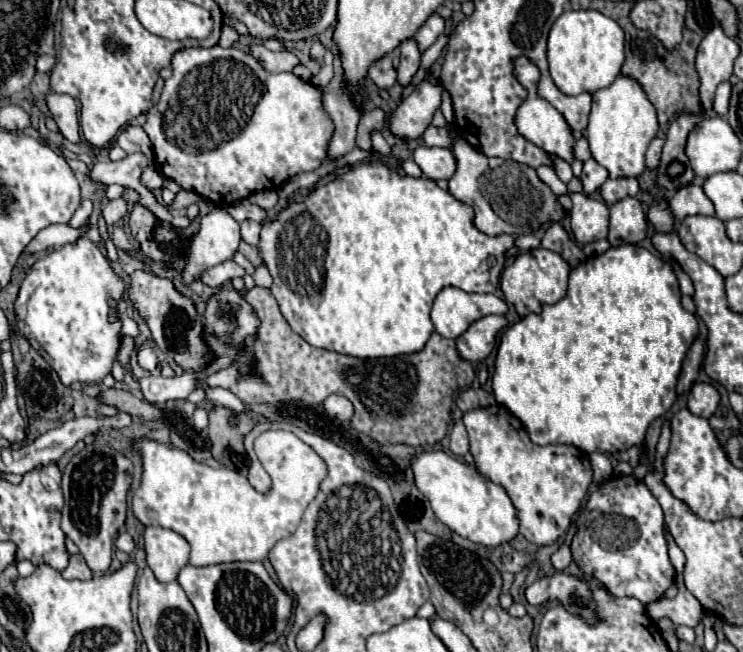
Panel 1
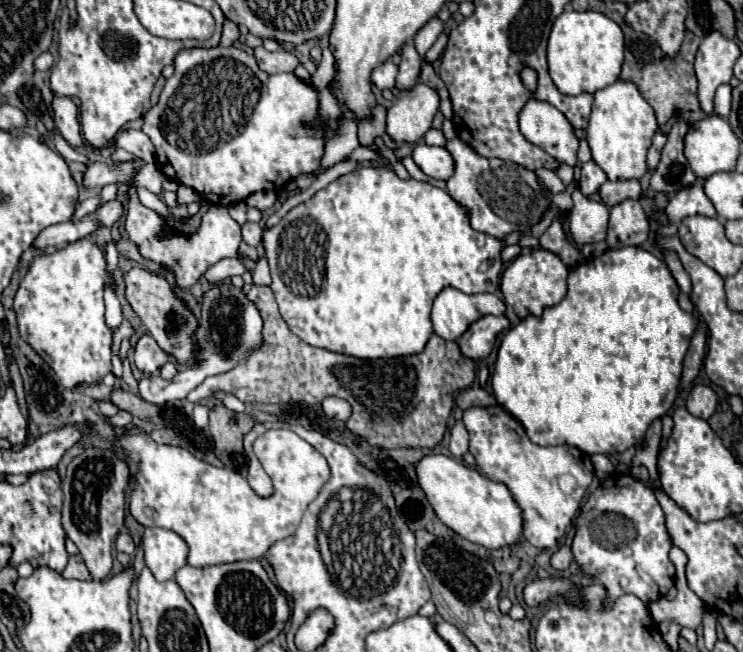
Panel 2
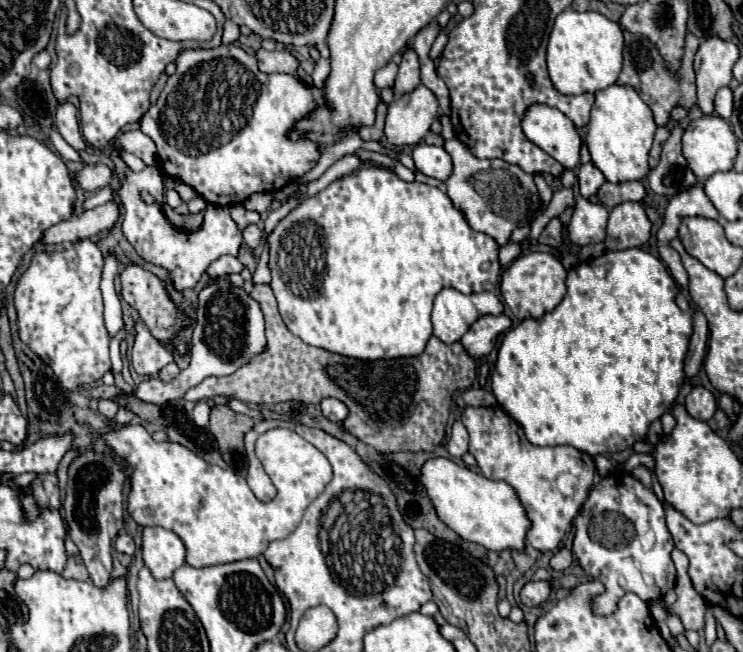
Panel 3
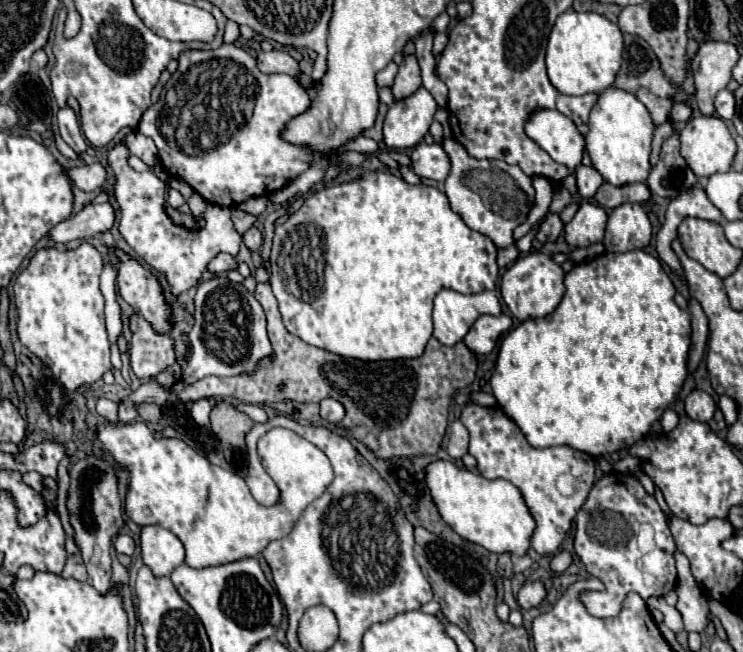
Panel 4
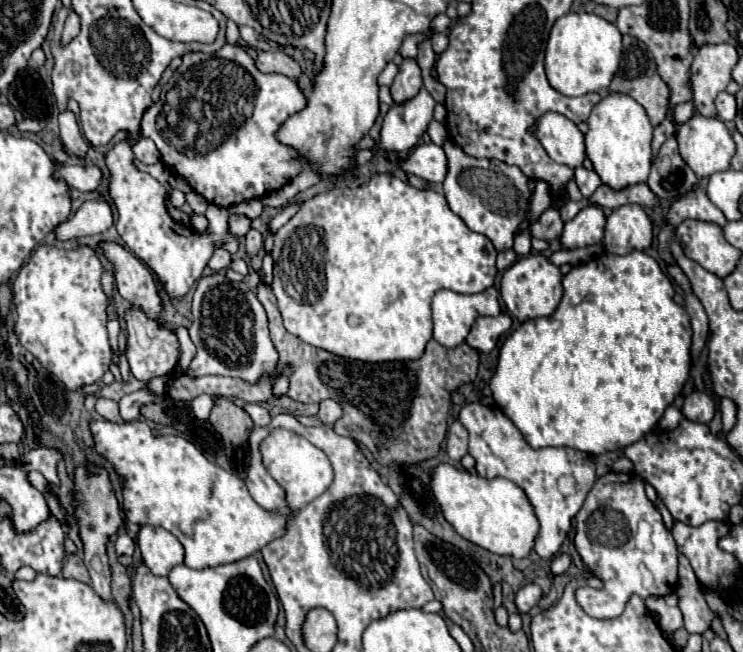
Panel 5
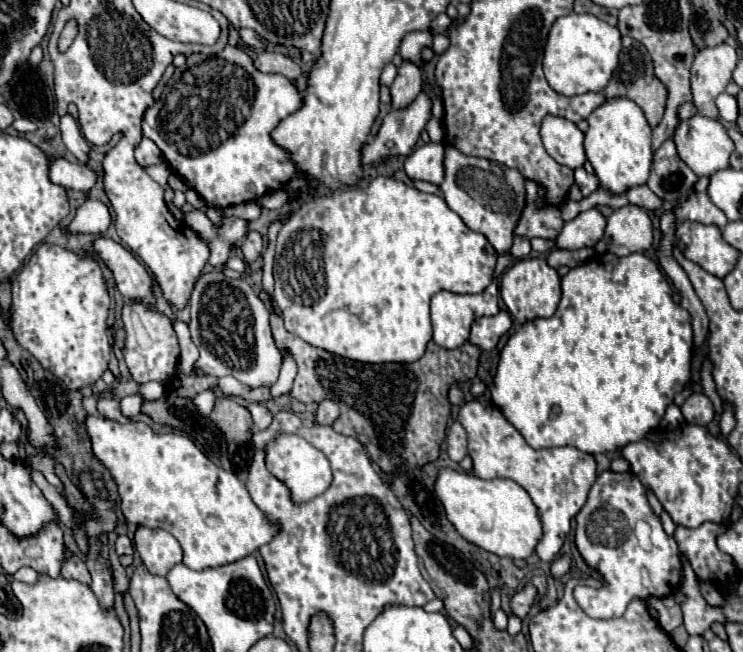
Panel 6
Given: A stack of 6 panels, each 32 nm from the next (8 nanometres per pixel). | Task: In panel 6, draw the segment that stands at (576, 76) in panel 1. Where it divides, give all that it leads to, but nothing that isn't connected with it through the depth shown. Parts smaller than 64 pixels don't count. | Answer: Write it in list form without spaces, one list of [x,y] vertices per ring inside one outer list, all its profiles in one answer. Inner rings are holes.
[[[568,14],[554,22],[544,48],[544,74],[548,84],[564,96],[578,96],[586,92],[600,92],[608,86],[612,72],[618,66],[622,48],[620,32],[616,26],[592,14]]]

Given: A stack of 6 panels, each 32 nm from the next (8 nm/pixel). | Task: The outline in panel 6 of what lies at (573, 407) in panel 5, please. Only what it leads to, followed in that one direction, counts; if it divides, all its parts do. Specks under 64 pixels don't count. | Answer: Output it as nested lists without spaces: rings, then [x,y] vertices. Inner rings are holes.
[[[634,252],[632,256],[612,256],[612,254],[600,254],[592,258],[586,264],[580,264],[572,268],[562,278],[562,300],[558,304],[558,310],[552,318],[536,318],[532,324],[524,324],[520,330],[516,330],[508,342],[504,344],[500,352],[500,362],[496,376],[490,384],[491,400],[496,404],[502,414],[516,426],[516,430],[524,436],[524,440],[532,448],[550,448],[550,446],[574,446],[588,454],[600,454],[600,452],[614,452],[618,448],[624,448],[626,444],[642,440],[650,430],[654,430],[668,404],[672,404],[674,396],[684,390],[684,386],[690,380],[690,362],[692,362],[692,324],[690,314],[674,304],[670,296],[670,284],[666,276],[662,276],[660,266],[648,258],[646,254]]]

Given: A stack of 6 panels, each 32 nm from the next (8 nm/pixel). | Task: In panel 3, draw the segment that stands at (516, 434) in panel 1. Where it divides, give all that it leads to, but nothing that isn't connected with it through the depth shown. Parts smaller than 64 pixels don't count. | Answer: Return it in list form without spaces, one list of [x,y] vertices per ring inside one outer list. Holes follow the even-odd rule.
[[[500,406],[464,408],[462,422],[470,432],[470,454],[476,458],[480,472],[486,478],[510,484],[520,504],[524,504],[530,520],[526,540],[540,552],[556,550],[592,486],[596,472],[592,456],[572,446],[540,448],[530,444],[520,424],[516,424],[516,420],[512,420],[512,416],[508,416]],[[560,474],[572,474],[572,490],[566,494],[558,488]]]

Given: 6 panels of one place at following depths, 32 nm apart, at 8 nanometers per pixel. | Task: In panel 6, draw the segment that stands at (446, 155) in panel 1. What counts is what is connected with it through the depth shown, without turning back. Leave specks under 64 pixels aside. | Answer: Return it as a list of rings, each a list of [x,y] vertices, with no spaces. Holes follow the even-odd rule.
[[[422,144],[404,160],[404,172],[412,180],[426,180],[440,184],[444,180],[444,146],[442,144]]]

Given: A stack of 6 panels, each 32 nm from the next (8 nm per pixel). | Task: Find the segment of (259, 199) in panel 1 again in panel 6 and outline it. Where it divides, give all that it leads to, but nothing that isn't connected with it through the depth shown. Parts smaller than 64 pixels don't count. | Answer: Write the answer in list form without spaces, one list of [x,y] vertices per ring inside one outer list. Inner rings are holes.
[[[256,200],[224,208],[226,216],[238,216],[238,218],[244,218],[244,220],[256,220],[260,216],[260,212],[262,212],[262,208],[260,208],[260,204]]]

